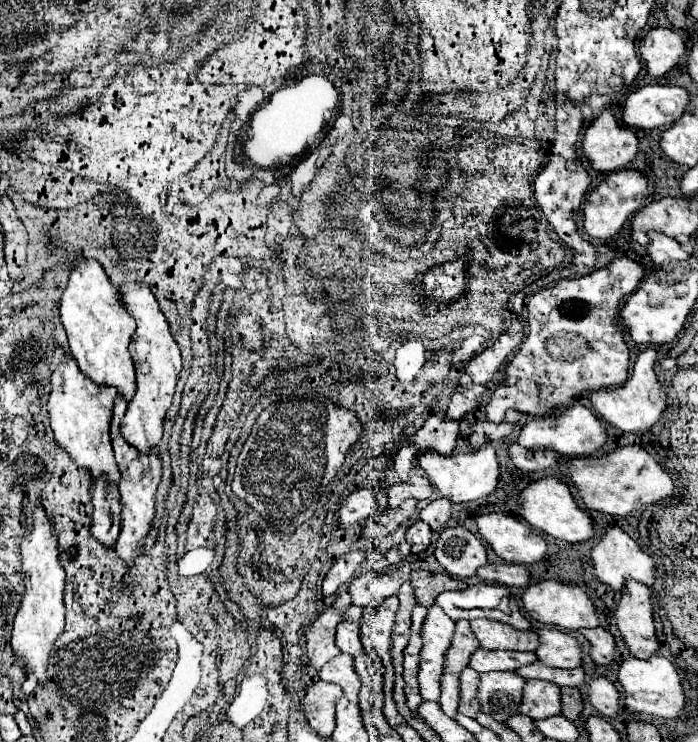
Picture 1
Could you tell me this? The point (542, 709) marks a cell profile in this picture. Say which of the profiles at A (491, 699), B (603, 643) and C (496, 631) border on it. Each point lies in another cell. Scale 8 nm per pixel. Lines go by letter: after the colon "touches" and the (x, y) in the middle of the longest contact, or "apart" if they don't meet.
A: touches (522, 695)
B: apart
C: apart

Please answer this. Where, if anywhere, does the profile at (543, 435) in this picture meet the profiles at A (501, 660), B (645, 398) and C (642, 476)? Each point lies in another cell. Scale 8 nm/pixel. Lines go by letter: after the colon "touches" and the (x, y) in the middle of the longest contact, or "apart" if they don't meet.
A: apart
B: touches (595, 412)
C: touches (584, 456)

